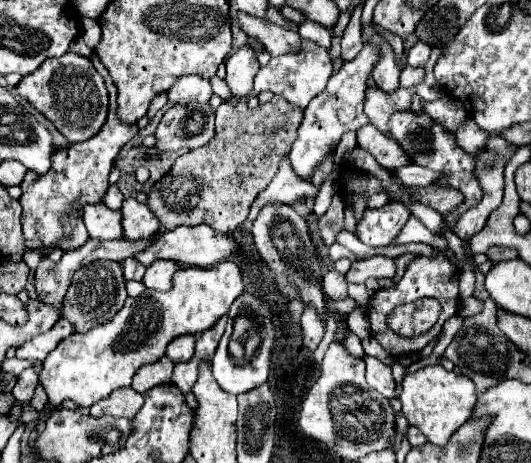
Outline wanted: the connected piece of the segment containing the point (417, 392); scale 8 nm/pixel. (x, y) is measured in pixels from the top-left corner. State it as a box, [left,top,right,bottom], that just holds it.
[399,365,477,447]

